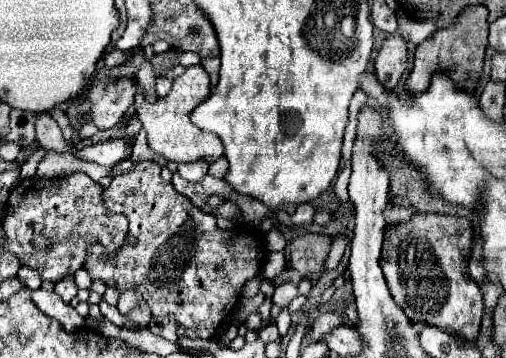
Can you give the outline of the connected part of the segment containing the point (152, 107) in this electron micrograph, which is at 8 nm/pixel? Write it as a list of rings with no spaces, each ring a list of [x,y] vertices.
[[[201,65],[187,67],[183,75],[173,79],[173,87],[165,97],[159,97],[155,103],[143,101],[143,105],[137,109],[137,115],[143,123],[143,129],[147,131],[149,147],[163,155],[169,161],[187,163],[187,161],[207,161],[213,163],[223,155],[223,143],[213,133],[205,133],[199,127],[195,127],[189,119],[191,111],[209,95],[209,75]]]

